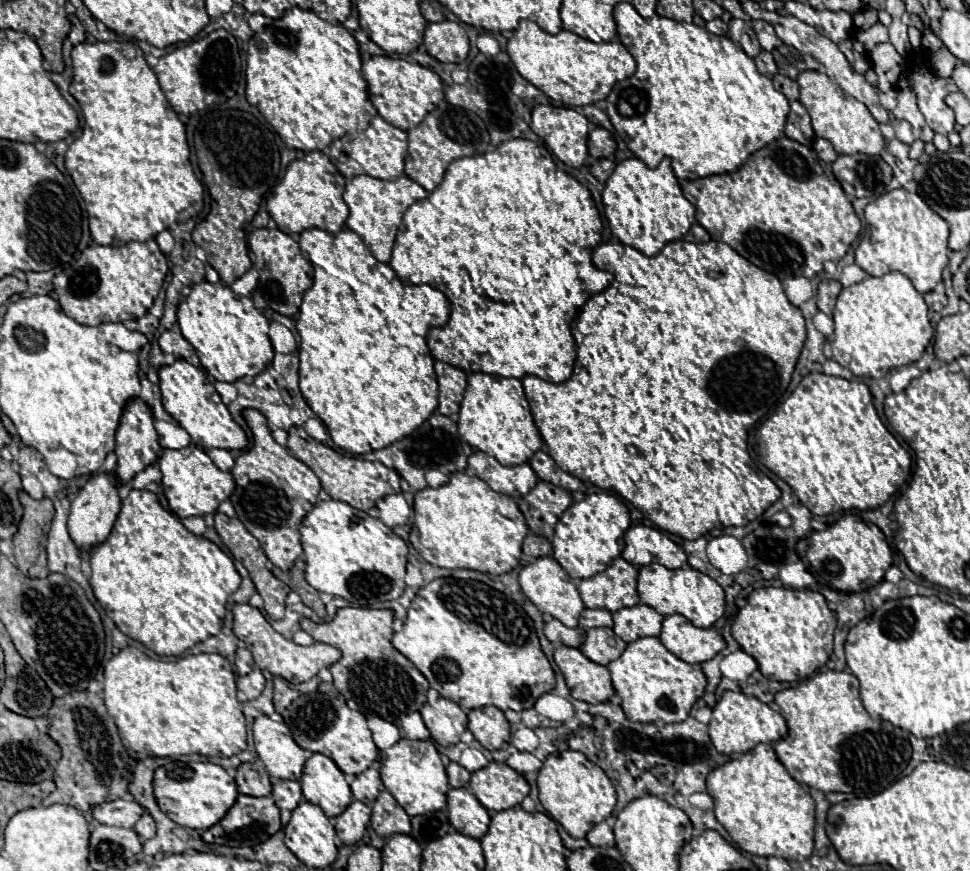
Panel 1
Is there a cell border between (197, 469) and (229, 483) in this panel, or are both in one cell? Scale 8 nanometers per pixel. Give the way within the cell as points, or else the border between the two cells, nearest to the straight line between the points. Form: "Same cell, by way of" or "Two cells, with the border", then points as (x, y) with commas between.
Same cell, by way of (226, 480)

